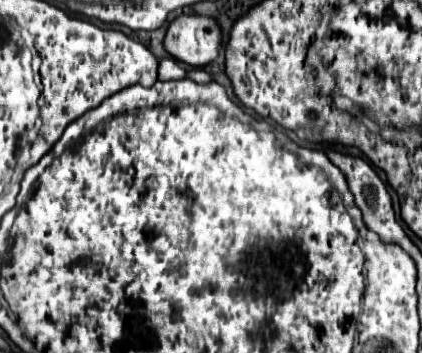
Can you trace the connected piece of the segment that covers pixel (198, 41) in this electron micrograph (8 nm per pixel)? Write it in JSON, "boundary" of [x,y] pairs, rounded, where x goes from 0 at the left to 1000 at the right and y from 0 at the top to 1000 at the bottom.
{"boundary":[[[419,45],[400,62],[391,147],[448,187],[486,187],[514,164],[524,130],[524,91],[505,51],[486,45]]]}

